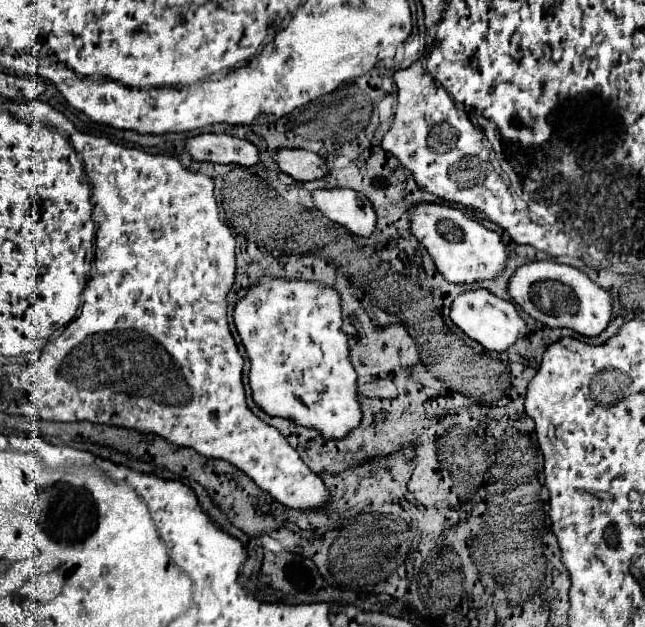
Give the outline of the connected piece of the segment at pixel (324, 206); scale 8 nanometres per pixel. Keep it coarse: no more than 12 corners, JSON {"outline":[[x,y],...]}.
{"outline":[[346,187],[312,191],[330,221],[368,237],[376,213]]}

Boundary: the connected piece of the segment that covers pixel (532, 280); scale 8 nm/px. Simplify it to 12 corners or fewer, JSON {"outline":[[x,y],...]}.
{"outline":[[520,265],[506,289],[546,327],[596,337],[610,293],[570,265]]}

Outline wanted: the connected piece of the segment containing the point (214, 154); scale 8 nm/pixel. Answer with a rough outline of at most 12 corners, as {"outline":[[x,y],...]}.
{"outline":[[230,135],[184,141],[194,161],[256,165],[258,149]]}

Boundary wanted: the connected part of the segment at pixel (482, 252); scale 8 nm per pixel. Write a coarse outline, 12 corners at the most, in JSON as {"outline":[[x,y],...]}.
{"outline":[[418,203],[406,213],[446,281],[492,279],[508,249],[462,211]]}

